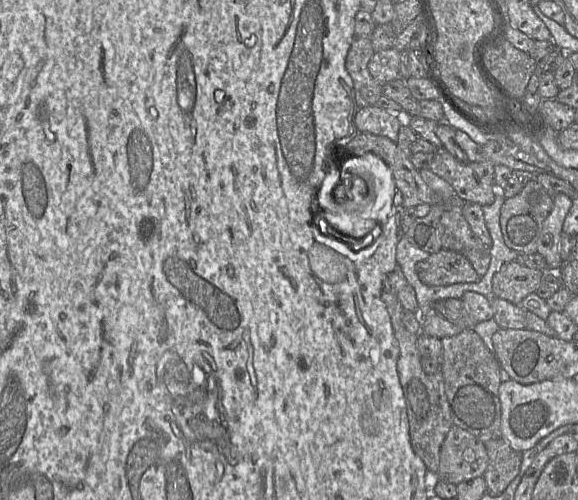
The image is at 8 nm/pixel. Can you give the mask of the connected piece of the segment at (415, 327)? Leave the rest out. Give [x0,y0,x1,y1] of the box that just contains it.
[394,310,453,473]

